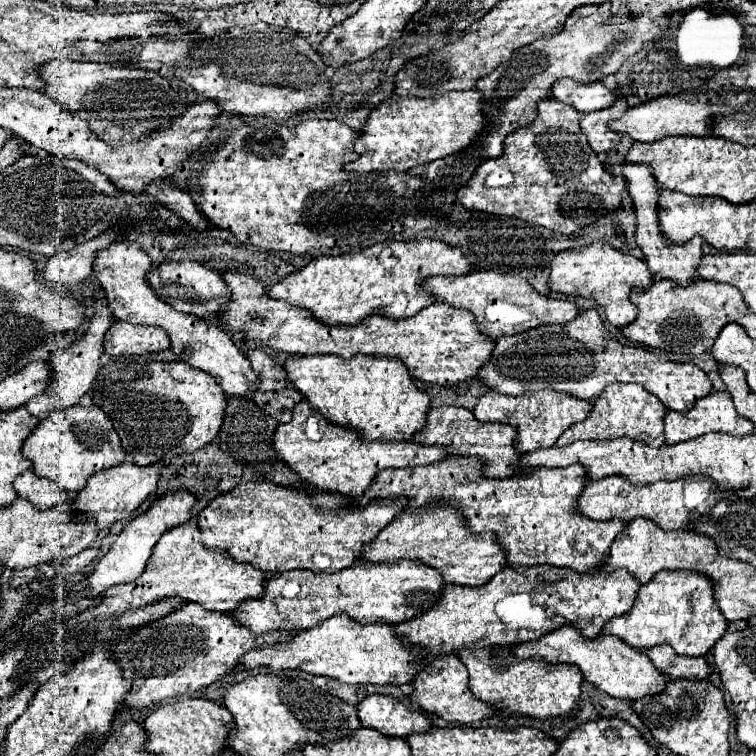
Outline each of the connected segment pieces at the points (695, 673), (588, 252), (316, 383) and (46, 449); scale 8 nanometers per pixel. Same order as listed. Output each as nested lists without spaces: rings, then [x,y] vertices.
[[[657,645],[643,649],[643,653],[653,661],[655,669],[673,679],[707,679],[711,669],[703,657],[681,657],[671,645]]]
[[[595,241],[585,247],[567,249],[567,251],[557,253],[555,259],[551,261],[551,271],[549,271],[551,291],[593,299],[597,305],[605,309],[605,319],[615,327],[623,327],[635,321],[637,317],[637,307],[629,301],[631,287],[647,289],[651,281],[653,277],[645,261],[619,253],[611,243],[605,243],[605,241]]]
[[[309,355],[309,357],[285,357],[283,367],[289,373],[291,383],[303,393],[309,405],[325,415],[335,425],[345,425],[353,429],[365,441],[411,441],[415,433],[419,433],[427,425],[427,413],[431,409],[429,395],[419,391],[407,371],[407,367],[399,359],[389,357],[367,357],[355,355],[351,359],[343,359],[337,355]]]
[[[93,403],[75,405],[45,417],[23,441],[21,451],[23,457],[31,461],[35,475],[59,483],[69,493],[81,491],[93,473],[111,469],[125,461],[119,435],[115,433],[107,415]]]

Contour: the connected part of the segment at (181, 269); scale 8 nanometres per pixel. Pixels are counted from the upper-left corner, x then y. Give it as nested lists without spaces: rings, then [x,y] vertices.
[[[169,261],[159,263],[157,269],[147,273],[147,281],[159,299],[169,303],[175,311],[197,315],[199,319],[217,317],[217,309],[229,303],[229,287],[221,279],[221,275],[209,267],[203,267],[195,261]]]

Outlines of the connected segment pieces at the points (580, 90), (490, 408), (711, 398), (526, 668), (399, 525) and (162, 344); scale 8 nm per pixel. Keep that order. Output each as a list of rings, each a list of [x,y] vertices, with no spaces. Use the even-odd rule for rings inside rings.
[[[559,79],[551,87],[551,97],[573,105],[579,113],[591,113],[599,109],[607,109],[617,99],[615,91],[607,89],[603,83],[577,83],[573,79]]]
[[[541,389],[541,391],[533,391],[533,393],[525,393],[519,397],[509,397],[509,395],[501,395],[497,391],[487,391],[483,397],[479,397],[477,407],[473,409],[475,417],[483,423],[507,423],[511,427],[517,429],[517,437],[515,437],[515,447],[517,453],[529,453],[541,447],[553,447],[555,441],[561,437],[561,433],[571,427],[573,423],[579,423],[583,419],[587,419],[591,411],[591,403],[589,401],[581,401],[581,399],[573,399],[571,395],[565,393],[557,393],[553,389]]]
[[[713,391],[711,395],[699,399],[693,409],[685,413],[667,411],[665,413],[665,443],[677,445],[689,439],[695,439],[705,433],[729,433],[729,435],[747,435],[753,431],[753,423],[745,417],[741,417],[735,411],[735,405],[731,403],[731,395],[727,391]]]
[[[483,647],[483,649],[461,649],[461,661],[469,669],[469,689],[475,699],[489,703],[499,711],[519,713],[535,719],[549,719],[565,715],[573,709],[581,697],[583,675],[575,665],[547,665],[541,659],[517,661],[511,655],[511,647]]]
[[[435,503],[421,511],[401,511],[371,543],[363,547],[361,559],[371,563],[415,559],[427,567],[439,569],[443,581],[453,585],[483,585],[507,565],[497,537],[493,533],[473,535],[465,527],[465,519],[459,515],[459,511],[447,503]]]
[[[115,321],[109,327],[105,341],[105,353],[111,357],[135,357],[147,353],[159,353],[169,349],[169,337],[161,327],[131,325],[125,321]]]

